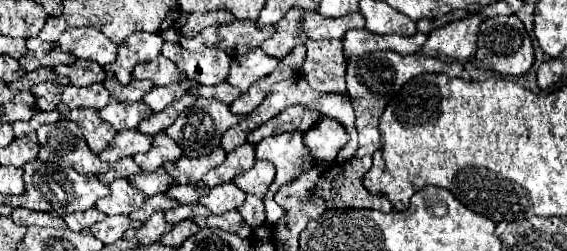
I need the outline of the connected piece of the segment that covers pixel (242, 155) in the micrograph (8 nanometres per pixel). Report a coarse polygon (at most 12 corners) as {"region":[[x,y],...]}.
{"region":[[246,142],[218,168],[202,176],[208,188],[232,182],[252,168],[254,146]]}

